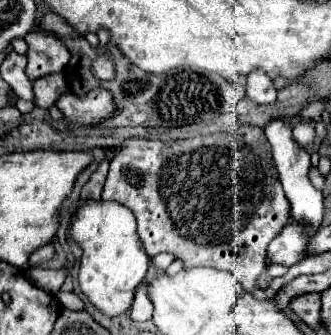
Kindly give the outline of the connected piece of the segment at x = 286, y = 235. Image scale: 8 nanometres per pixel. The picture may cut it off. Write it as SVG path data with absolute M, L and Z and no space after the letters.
M289 222L283 232L269 244L267 262L293 266L307 256L307 228L299 222Z

